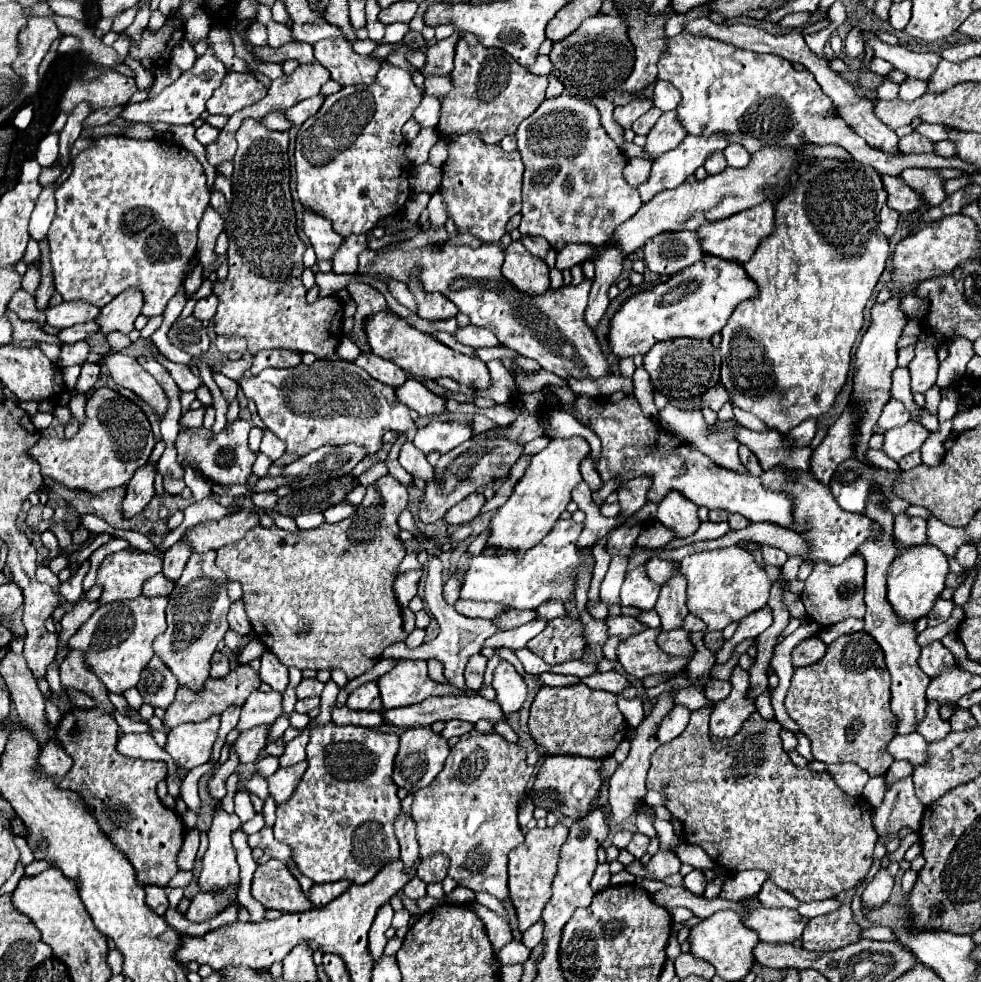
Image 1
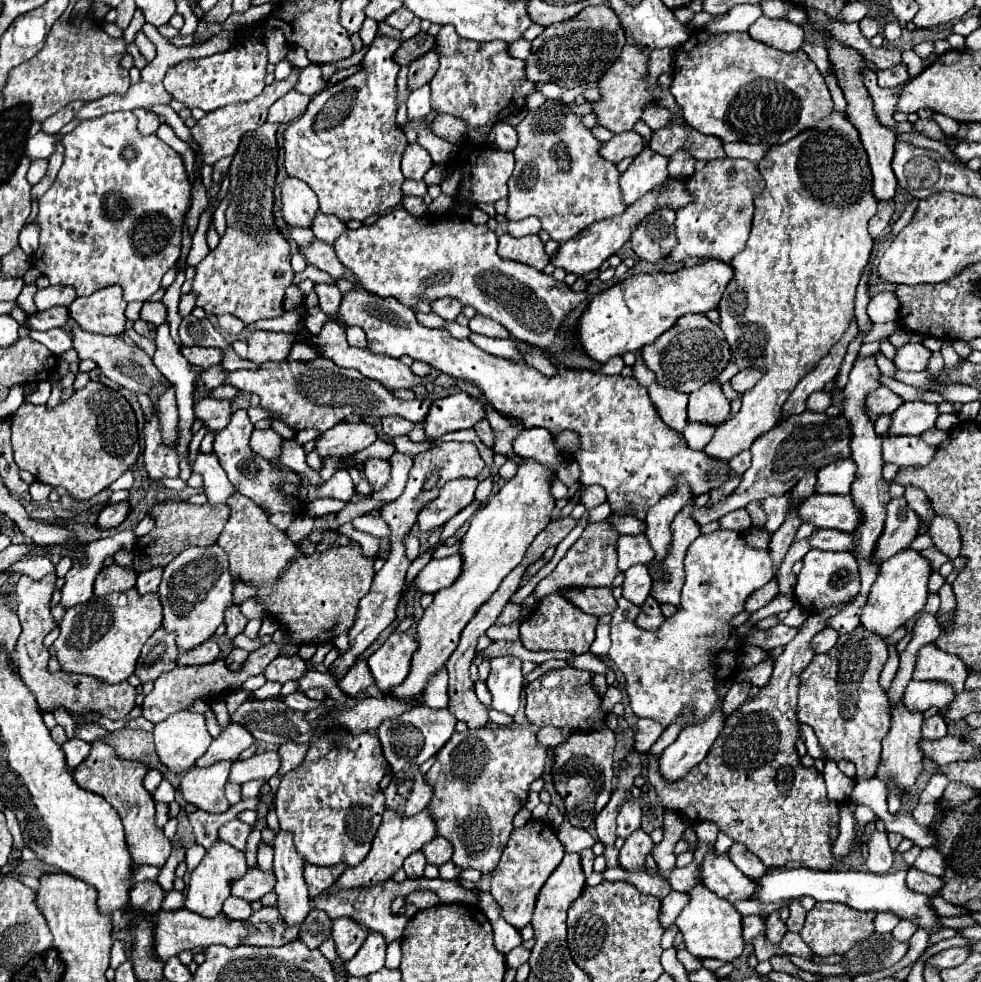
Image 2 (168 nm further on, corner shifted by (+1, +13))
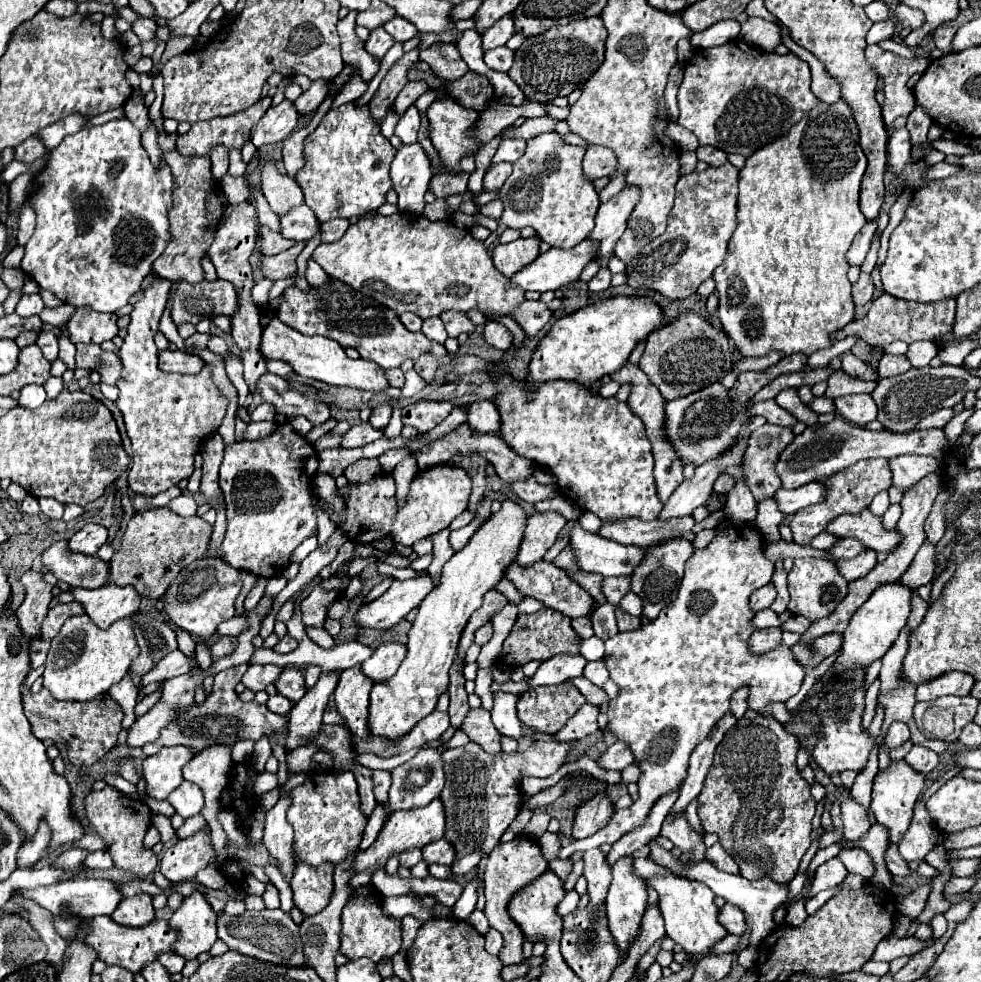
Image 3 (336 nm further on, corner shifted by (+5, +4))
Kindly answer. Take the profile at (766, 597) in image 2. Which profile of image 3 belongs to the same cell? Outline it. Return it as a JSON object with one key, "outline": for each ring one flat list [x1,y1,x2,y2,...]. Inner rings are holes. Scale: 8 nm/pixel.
{"outline":[[765,584,763,588,759,588,759,590,755,590,755,592,751,594,749,606,751,606,755,612,759,612,759,610,763,610,763,608,769,608,771,602,775,600,775,596,777,596,775,586,773,586,773,584]]}

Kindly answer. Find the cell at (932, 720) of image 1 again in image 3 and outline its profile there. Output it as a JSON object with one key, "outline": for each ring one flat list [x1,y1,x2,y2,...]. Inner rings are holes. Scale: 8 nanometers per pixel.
{"outline":[[913,746,909,750,909,754,905,756,907,764,911,764,911,768,915,768,915,772,927,776,939,762,939,756,935,752,931,752,929,748,923,748,923,746]]}

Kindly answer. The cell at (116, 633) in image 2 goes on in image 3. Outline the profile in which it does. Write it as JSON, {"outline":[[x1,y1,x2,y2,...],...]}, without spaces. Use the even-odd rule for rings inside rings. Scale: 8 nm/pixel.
{"outline":[[85,614,73,616,61,628,61,632,51,640,51,648,45,660,43,670,43,686,57,700,77,700,87,702,97,694,107,692,113,684,117,684,139,654,135,636,133,636,133,620,123,618,117,620,107,630,97,628]]}

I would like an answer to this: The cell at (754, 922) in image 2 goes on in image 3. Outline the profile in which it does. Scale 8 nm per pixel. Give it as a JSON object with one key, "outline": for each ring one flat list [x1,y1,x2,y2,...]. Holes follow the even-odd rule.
{"outline":[[725,902,725,906,719,908,719,922,723,924,723,928,727,928,729,934,735,934,735,936,741,936,747,930,745,916,741,908,735,908,735,904]]}

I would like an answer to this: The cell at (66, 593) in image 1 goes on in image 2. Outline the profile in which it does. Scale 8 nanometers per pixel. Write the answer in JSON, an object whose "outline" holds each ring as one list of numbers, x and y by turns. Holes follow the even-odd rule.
{"outline":[[37,557,37,559,27,559,27,561,19,561,17,565,13,565,11,569,6,569,4,573,23,573,29,575,31,579,43,579,47,575,55,573,55,565,51,563,49,557]]}

